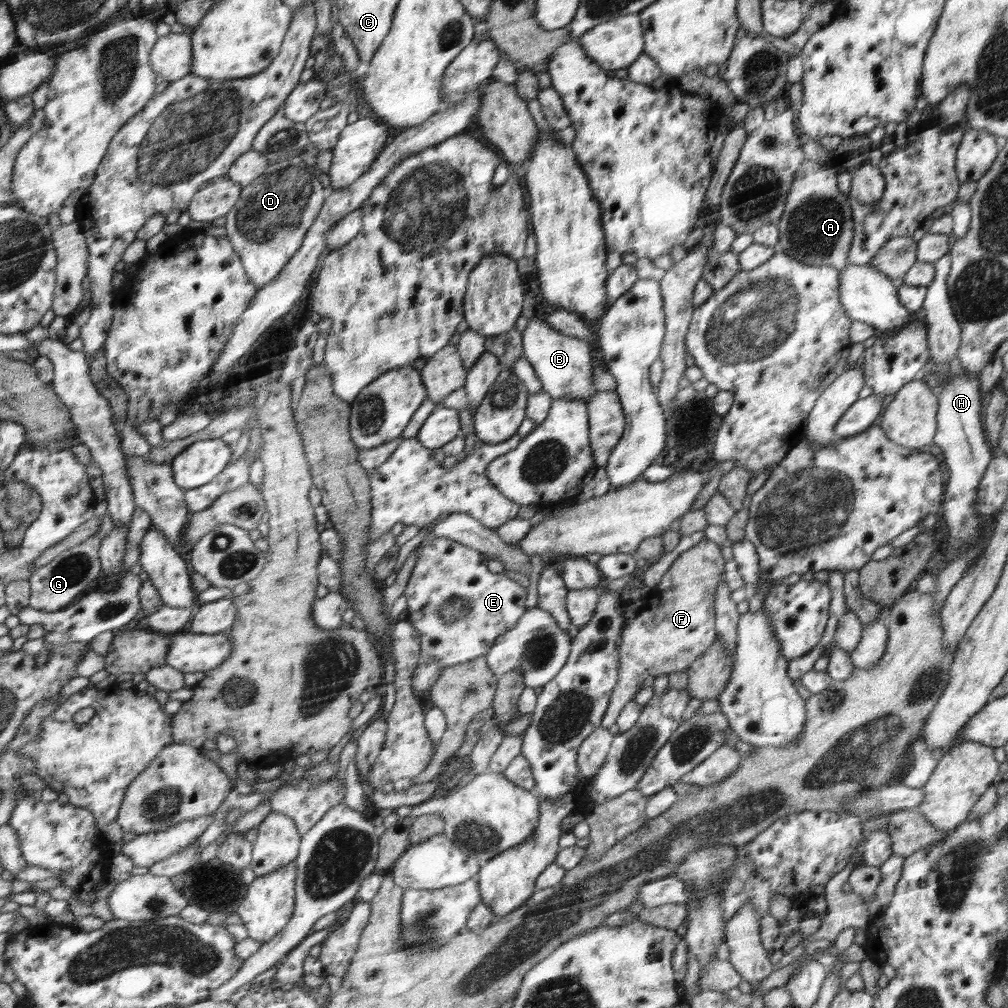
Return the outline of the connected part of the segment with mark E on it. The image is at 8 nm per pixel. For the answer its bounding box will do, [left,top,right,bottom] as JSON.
[403,537,526,697]

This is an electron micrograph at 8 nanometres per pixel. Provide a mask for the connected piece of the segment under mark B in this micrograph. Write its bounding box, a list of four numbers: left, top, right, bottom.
[522,317,598,401]

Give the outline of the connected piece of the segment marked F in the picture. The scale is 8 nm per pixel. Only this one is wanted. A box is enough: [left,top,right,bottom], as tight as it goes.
[601,537,724,728]

